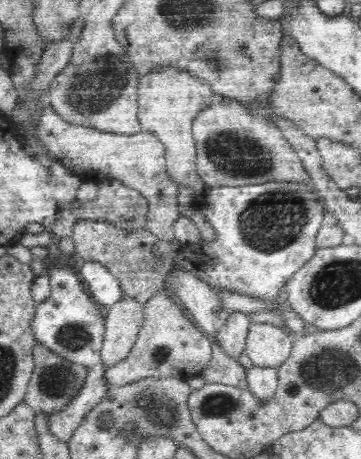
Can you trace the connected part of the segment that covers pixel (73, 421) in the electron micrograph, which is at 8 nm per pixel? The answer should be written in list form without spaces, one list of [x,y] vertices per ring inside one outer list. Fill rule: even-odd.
[[[102,361],[98,362],[88,372],[84,387],[70,399],[70,403],[64,409],[54,413],[44,413],[44,416],[48,418],[46,421],[48,432],[62,442],[67,442],[72,437],[85,415],[108,395],[111,387],[104,378],[106,368]]]

